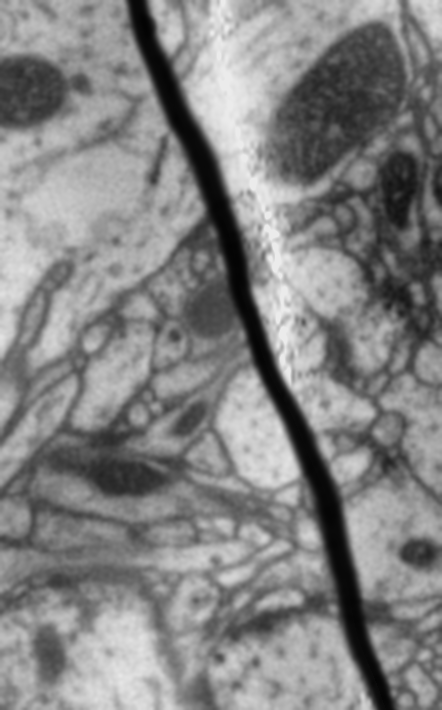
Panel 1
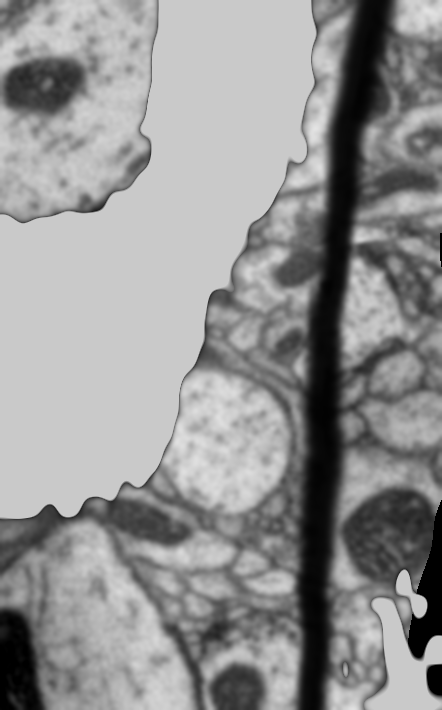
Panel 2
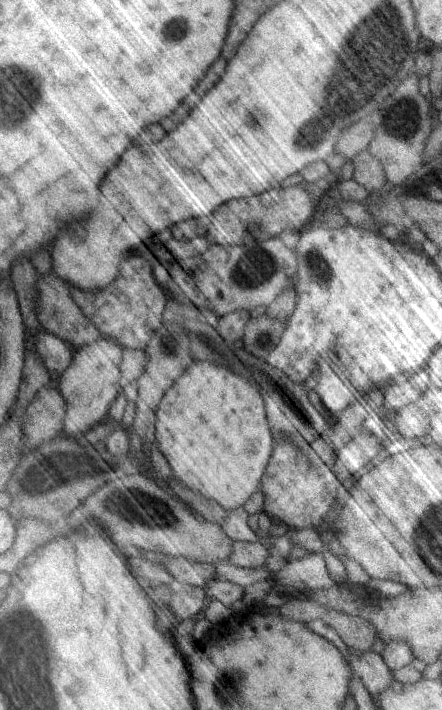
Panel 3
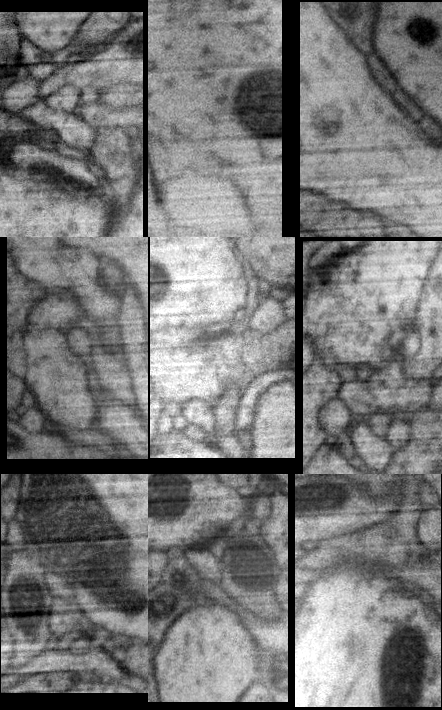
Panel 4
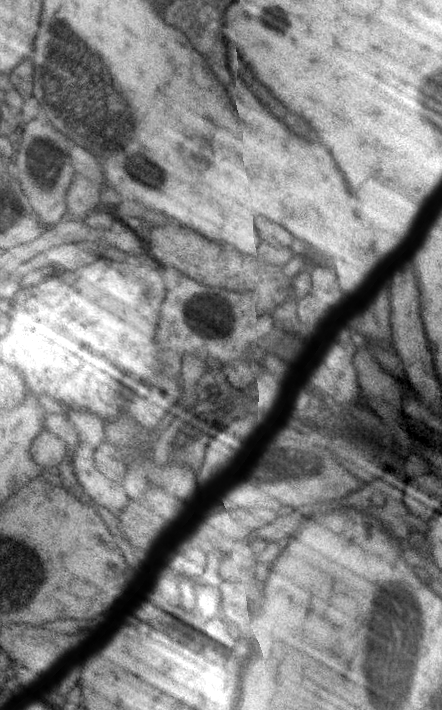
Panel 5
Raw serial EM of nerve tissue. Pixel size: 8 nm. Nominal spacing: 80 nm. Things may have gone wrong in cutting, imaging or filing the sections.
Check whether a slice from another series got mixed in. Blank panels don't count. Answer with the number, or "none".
none

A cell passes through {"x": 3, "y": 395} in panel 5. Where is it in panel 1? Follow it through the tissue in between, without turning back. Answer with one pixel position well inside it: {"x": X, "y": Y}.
{"x": 431, "y": 362}

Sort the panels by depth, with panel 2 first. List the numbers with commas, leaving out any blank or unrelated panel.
2, 3, 5, 4, 1

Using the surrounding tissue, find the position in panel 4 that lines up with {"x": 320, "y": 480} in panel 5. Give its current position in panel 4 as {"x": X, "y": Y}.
{"x": 340, "y": 514}

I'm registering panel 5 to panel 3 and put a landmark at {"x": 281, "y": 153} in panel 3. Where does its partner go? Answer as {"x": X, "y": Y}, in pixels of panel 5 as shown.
{"x": 180, "y": 189}

